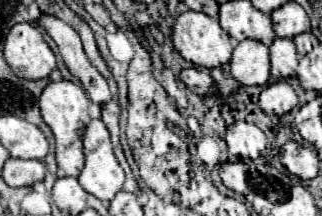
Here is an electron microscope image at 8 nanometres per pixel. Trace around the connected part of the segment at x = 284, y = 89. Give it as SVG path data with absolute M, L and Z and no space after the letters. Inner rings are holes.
M273 82L259 96L259 108L267 116L271 116L271 114L283 116L283 114L291 112L297 106L297 102L299 102L297 94L291 88L291 84L287 84L287 82Z

